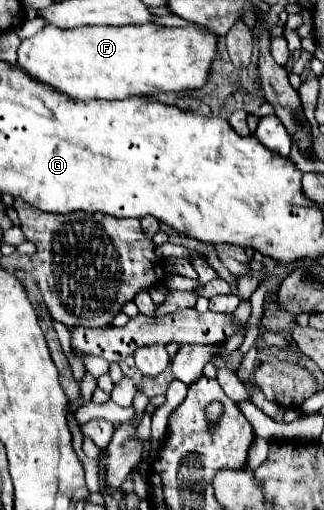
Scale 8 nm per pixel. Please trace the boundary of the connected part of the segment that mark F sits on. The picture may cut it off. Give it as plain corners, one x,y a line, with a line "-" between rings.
157,24
143,26
77,26
77,28
53,28
45,26
37,36
21,42
17,50
17,64
35,80
53,86
69,98
89,100
125,100
135,94
151,96
159,92
187,92
201,88
209,76
211,60
215,58
217,36
195,26
167,28

